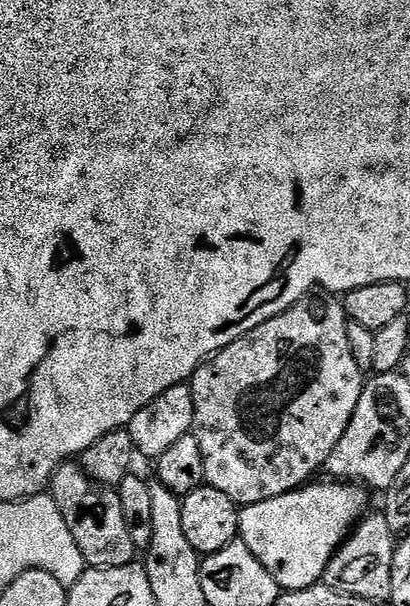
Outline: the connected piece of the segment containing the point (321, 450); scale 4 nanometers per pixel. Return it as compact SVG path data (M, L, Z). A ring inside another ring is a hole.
M326 293L307 295L306 298L301 299L296 305L292 305L284 313L264 321L264 325L257 327L251 335L240 337L236 341L232 341L232 345L228 345L223 351L217 351L215 355L211 355L206 362L199 365L196 373L188 380L194 402L192 434L196 437L196 441L200 441L200 453L204 453L206 483L220 489L220 493L224 493L224 497L228 497L238 504L239 508L256 505L260 501L268 501L272 497L280 497L284 493L296 491L299 487L309 484L317 476L314 474L325 468L326 458L330 456L332 449L336 449L340 437L344 437L344 429L348 429L348 425L352 421L364 386L364 372L360 369L360 365L356 365L356 357L352 357L352 349L348 345L346 308L339 300L337 303L334 299L337 298Z

